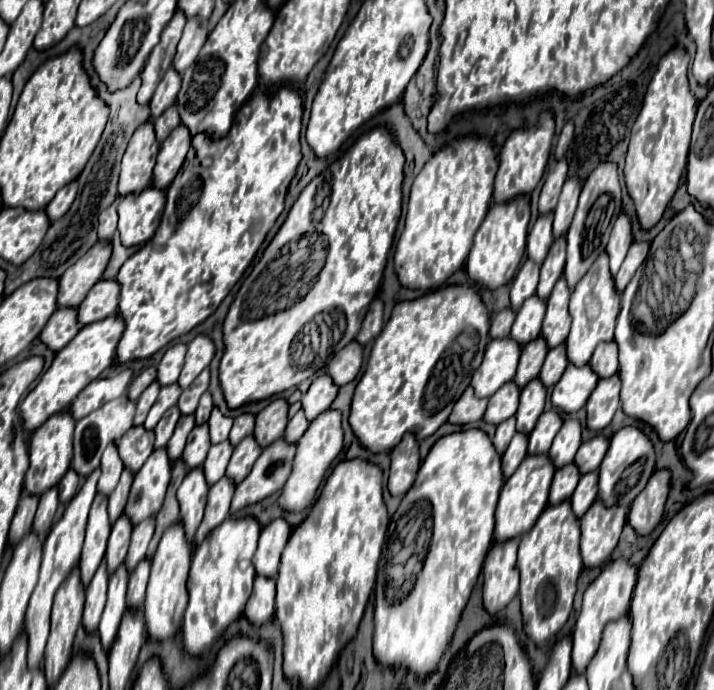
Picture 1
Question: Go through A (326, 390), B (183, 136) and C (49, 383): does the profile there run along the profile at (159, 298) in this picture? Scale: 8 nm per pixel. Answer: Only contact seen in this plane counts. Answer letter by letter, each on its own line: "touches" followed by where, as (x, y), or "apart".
A: apart
B: touches (182, 163)
C: touches (120, 337)

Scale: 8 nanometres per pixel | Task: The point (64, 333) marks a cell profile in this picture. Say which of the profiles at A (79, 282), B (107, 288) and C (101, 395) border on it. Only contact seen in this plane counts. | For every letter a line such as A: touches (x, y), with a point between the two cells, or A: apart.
A: touches (66, 307)
B: touches (77, 317)
C: apart

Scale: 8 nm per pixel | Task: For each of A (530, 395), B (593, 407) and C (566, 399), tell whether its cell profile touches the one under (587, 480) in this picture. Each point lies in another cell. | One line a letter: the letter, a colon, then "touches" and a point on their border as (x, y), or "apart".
A: apart
B: apart
C: apart

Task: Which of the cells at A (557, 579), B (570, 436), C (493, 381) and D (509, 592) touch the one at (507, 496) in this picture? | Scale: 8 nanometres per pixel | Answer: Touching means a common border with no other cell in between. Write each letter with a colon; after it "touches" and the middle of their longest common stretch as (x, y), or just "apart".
A: touches (535, 522)
B: touches (551, 461)
C: apart
D: touches (506, 541)

